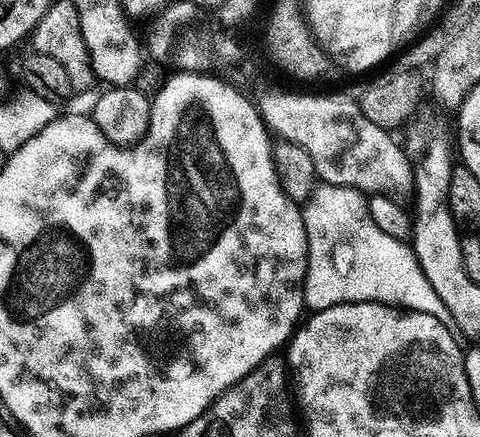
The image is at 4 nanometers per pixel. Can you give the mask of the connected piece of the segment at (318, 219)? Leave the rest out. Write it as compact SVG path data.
M322 182L313 188L303 207L305 228L307 229L307 249L309 264L305 274L305 306L310 312L322 311L340 303L386 303L392 307L400 307L407 311L431 313L443 325L453 327L451 313L447 313L447 305L439 301L439 293L431 289L431 281L423 273L412 246L403 241L395 241L395 237L387 237L375 221L371 221L368 198L354 187L340 187L337 184Z

